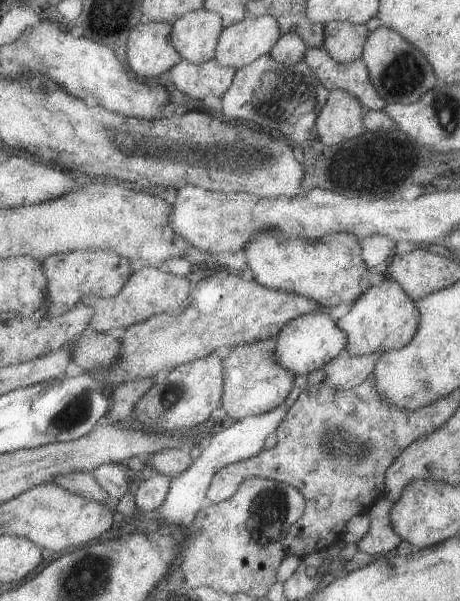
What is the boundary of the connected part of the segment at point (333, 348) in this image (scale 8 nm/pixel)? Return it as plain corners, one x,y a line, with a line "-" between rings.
308,313
290,321
276,337
278,362
294,376
307,376
311,372
324,368
347,348
349,334
334,322
327,313

